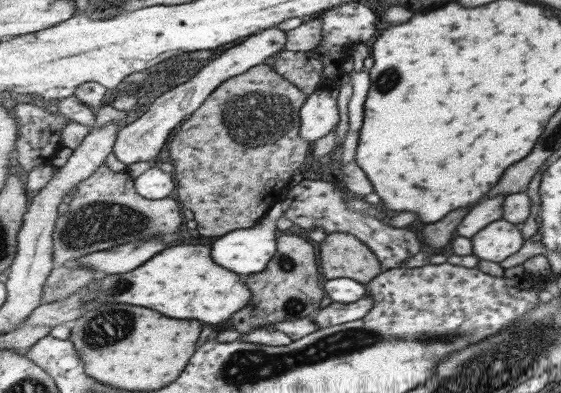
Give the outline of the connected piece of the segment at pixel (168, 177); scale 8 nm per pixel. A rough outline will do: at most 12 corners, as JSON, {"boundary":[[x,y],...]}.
{"boundary":[[149,168],[135,179],[150,200],[175,197],[174,173]]}

